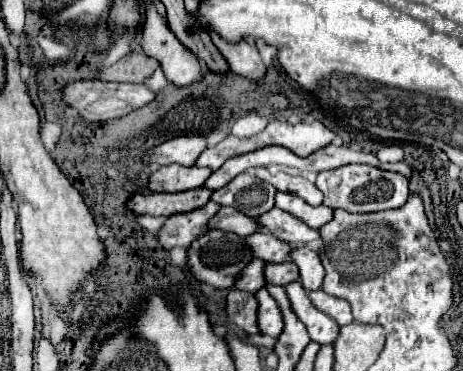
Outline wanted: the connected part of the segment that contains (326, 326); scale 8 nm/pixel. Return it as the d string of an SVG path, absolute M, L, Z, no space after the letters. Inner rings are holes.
M299 281L287 285L285 291L287 291L287 297L291 301L293 313L307 327L311 341L315 341L319 345L333 343L339 335L339 325L331 317L327 317L325 313L321 313L319 309L315 309L311 305L311 301L307 299L307 293L301 289Z

